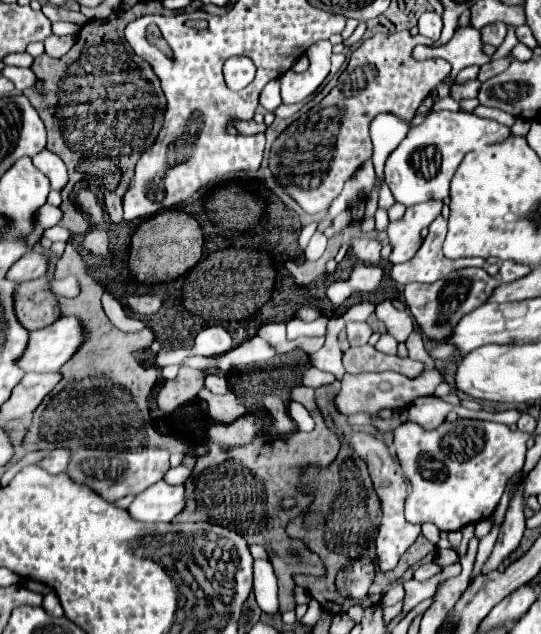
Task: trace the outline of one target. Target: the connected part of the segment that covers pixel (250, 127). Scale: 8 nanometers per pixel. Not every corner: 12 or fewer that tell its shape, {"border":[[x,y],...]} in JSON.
{"border":[[236,122],[240,134],[253,135],[266,132],[266,124]]}

